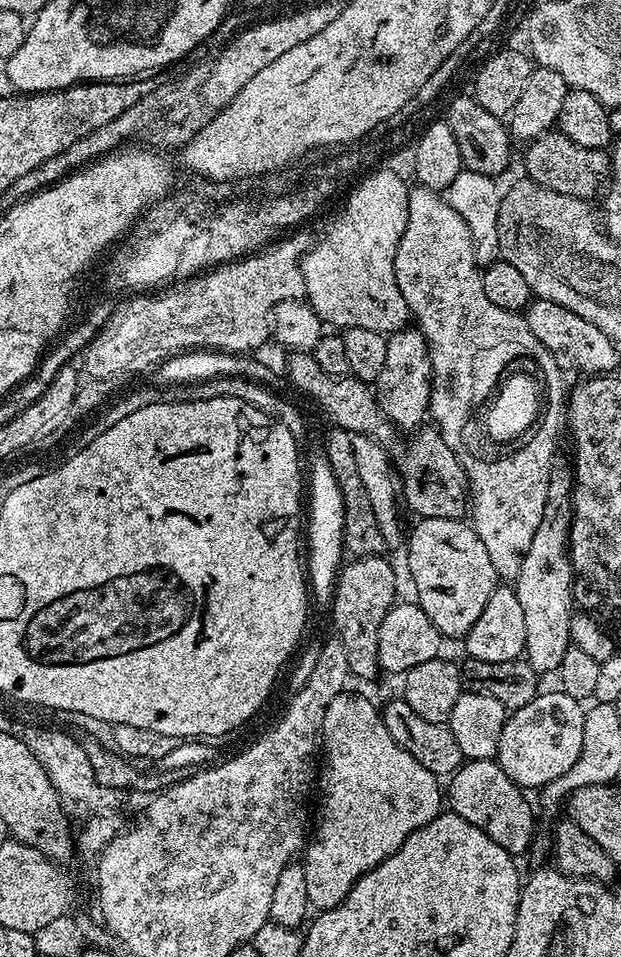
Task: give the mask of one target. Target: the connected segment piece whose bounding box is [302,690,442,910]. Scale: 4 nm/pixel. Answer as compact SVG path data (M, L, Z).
M351 690L341 692L340 695L334 698L334 702L330 702L326 706L326 714L324 715L320 731L322 733L322 767L318 772L320 821L317 822L316 829L313 832L311 829L310 839L307 841L306 847L302 852L302 863L304 865L304 873L306 874L306 894L308 895L309 905L316 910L333 908L342 903L346 898L346 894L350 894L350 890L358 880L361 880L370 870L374 870L386 858L390 858L390 854L397 852L402 846L402 842L406 842L406 838L410 838L410 834L414 834L414 830L429 824L442 811L441 781L433 772L426 770L426 766L422 766L422 762L418 762L413 756L406 754L406 750L402 750L402 746L398 746L398 742L394 742L394 738L390 738L390 730L386 730L386 722L384 721L381 709L379 707L375 708L366 697L355 696Z

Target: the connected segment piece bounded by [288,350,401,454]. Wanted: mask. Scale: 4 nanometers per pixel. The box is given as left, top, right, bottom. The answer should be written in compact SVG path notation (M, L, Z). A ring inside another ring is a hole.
M296 350L291 353L288 360L288 376L292 384L300 392L309 392L320 403L320 408L332 419L335 427L353 434L369 436L376 444L381 444L384 451L392 454L400 444L401 433L395 424L391 424L382 414L382 410L376 401L376 393L365 381L357 380L355 376L331 376L318 366L311 351Z

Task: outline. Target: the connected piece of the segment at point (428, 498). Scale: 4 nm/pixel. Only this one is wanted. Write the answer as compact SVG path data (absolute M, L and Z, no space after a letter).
M425 427L413 436L416 437L405 446L404 453L400 456L400 464L398 460L398 476L402 481L403 503L405 500L409 508L417 512L417 517L425 520L430 518L461 519L470 508L468 475L464 472L461 457L440 437L435 427Z

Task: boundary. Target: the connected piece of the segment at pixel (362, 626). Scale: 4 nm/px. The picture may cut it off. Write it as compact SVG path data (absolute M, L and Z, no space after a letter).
M383 555L358 556L348 561L341 567L336 578L336 590L332 594L330 611L332 611L332 624L336 627L335 639L339 640L342 650L346 650L348 671L353 677L360 680L372 680L376 675L381 675L382 669L378 662L378 630L382 626L382 618L386 618L393 604L397 603L396 577L397 569L392 569L392 564L384 560Z

